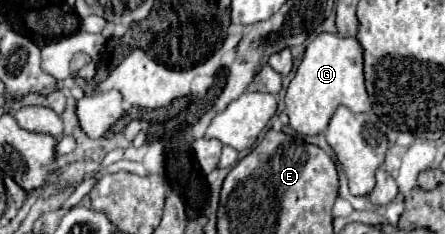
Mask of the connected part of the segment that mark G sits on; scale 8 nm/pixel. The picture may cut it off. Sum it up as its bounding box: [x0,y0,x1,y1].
[286,34,370,134]

